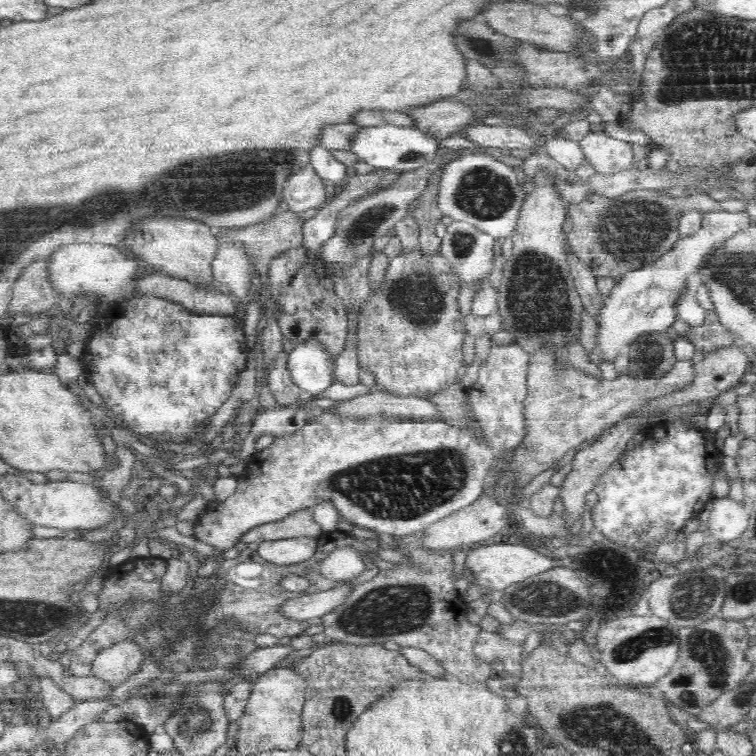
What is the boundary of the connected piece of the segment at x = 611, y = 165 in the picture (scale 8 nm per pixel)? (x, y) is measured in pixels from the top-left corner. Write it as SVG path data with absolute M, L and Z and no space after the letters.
M603 130L590 131L579 143L587 160L602 174L633 168L630 142L612 138Z

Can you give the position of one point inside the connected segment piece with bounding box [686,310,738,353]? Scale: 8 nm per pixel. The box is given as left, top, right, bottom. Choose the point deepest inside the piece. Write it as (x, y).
(711, 335)

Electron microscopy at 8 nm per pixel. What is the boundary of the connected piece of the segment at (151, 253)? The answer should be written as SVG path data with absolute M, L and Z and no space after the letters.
M150 218L149 221L144 220L133 226L122 247L137 252L151 270L168 273L176 279L190 282L196 289L213 293L223 291L213 274L213 259L219 244L220 241L211 234L209 226L200 222L176 218Z

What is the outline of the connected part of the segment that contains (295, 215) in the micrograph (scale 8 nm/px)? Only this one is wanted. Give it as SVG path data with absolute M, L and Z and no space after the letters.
M279 210L267 221L245 226L242 229L229 230L232 239L246 243L246 247L258 255L262 275L269 275L269 262L287 249L303 245L305 221L298 212Z

